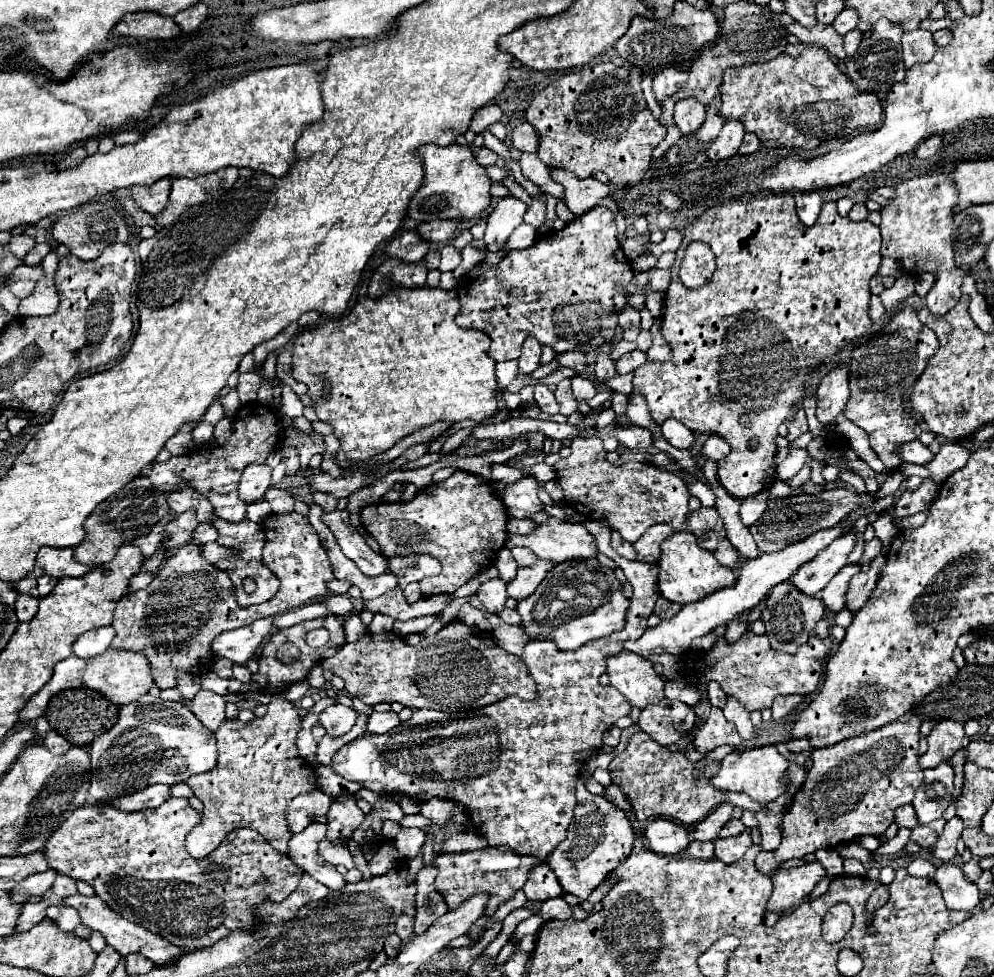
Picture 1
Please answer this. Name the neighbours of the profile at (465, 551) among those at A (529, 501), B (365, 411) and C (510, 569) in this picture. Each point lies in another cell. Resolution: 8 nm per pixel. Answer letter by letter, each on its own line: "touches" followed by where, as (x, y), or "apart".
A: touches (504, 506)
B: apart
C: touches (498, 553)

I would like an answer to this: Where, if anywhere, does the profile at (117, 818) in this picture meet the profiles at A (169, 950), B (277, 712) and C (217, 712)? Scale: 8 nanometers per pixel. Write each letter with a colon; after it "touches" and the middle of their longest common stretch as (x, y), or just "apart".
A: touches (136, 922)
B: touches (259, 835)
C: apart

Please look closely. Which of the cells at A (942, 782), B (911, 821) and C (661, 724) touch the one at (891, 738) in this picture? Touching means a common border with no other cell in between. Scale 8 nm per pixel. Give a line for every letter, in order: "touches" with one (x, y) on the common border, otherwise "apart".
A: touches (918, 787)
B: touches (898, 807)
C: apart

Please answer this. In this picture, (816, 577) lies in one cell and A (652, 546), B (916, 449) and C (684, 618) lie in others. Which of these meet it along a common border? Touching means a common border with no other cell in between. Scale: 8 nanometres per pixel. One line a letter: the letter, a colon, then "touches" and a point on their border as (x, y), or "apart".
A: apart
B: apart
C: touches (818, 552)

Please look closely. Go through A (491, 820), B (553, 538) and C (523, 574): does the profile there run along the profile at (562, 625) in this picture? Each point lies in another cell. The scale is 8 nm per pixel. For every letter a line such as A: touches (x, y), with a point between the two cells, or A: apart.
A: touches (587, 640)
B: touches (576, 558)
C: touches (539, 584)

